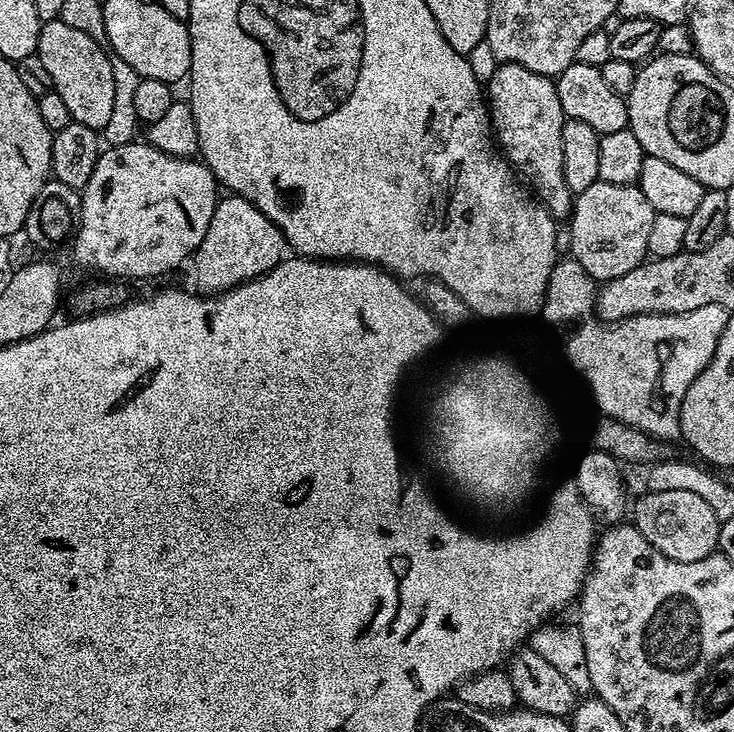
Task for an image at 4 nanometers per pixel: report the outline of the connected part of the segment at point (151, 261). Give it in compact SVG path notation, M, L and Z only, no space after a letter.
M147 142L105 147L94 166L94 174L90 174L90 182L80 192L78 227L71 241L72 256L82 267L120 282L164 276L184 259L187 261L205 237L218 201L216 188L216 176L199 159L171 156Z

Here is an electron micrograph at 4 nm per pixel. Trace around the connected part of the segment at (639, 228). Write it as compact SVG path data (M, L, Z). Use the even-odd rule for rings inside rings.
M595 180L586 190L575 193L572 205L572 252L571 259L577 260L586 270L586 274L597 282L607 282L614 278L622 278L622 274L630 274L638 265L643 264L648 256L650 229L652 229L655 210L646 202L646 194L636 184L615 184L605 180Z

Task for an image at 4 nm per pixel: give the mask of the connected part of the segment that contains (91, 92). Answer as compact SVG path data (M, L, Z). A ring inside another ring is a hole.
M60 19L45 20L40 26L36 55L42 58L46 71L50 73L52 87L55 92L62 94L73 121L103 130L114 106L112 56L106 51L105 45L75 26L66 26L66 22Z

